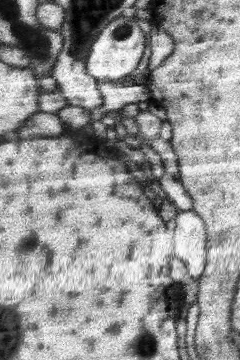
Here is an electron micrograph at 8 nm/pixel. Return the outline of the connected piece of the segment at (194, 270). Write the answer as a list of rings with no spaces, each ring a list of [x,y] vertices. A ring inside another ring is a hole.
[[[196,210],[180,211],[174,220],[176,257],[181,258],[190,269],[188,272],[194,280],[200,280],[209,261],[209,230],[204,218]]]

